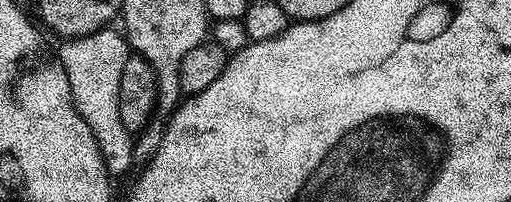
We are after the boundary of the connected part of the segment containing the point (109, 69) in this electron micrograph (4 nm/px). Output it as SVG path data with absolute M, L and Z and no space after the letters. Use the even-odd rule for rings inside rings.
M106 25L90 35L62 42L59 58L71 85L75 109L79 109L91 133L95 133L95 141L99 141L99 153L103 153L103 161L110 176L117 177L127 174L129 166L134 166L135 135L127 129L127 125L123 125L119 117L119 80L123 77L123 65L127 65L131 48L125 42L124 34L113 29Z

